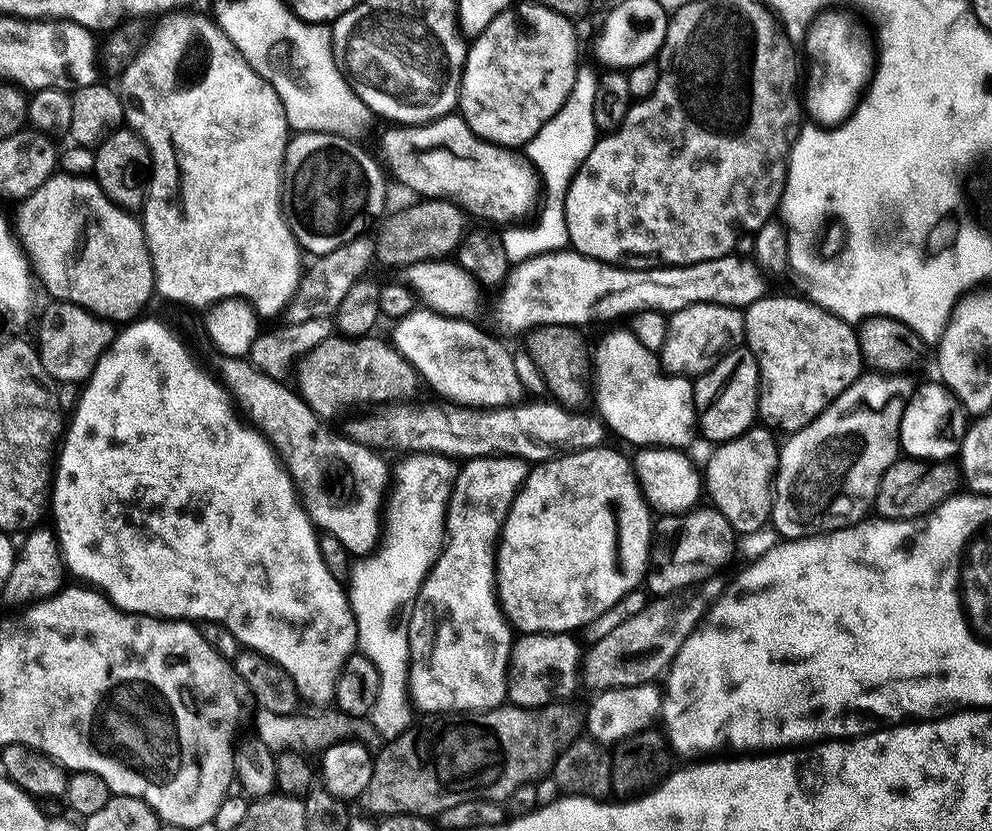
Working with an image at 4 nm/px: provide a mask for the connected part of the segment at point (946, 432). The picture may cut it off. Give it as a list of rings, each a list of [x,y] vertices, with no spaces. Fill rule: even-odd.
[[[940,382],[924,384],[921,388],[919,385],[906,402],[906,410],[902,414],[901,453],[916,462],[949,461],[960,451],[965,427],[966,412],[949,388]]]

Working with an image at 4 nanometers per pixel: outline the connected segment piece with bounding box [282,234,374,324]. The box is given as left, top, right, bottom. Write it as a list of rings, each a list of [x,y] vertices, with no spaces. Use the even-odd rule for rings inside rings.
[[[371,235],[356,236],[350,242],[330,250],[324,256],[315,257],[313,264],[303,269],[300,284],[292,300],[285,305],[282,316],[287,323],[306,322],[309,318],[335,317],[342,298],[349,292],[350,286],[365,275],[368,267],[374,264],[374,240]]]

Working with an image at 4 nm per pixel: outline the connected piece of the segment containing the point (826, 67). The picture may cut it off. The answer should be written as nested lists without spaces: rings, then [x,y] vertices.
[[[824,10],[816,16],[808,26],[808,31],[802,37],[804,48],[814,63],[808,68],[808,81],[802,84],[802,108],[809,121],[820,126],[835,126],[843,124],[851,116],[857,104],[860,103],[875,69],[878,59],[874,51],[874,40],[868,37],[868,32],[860,24],[855,24],[844,12]]]

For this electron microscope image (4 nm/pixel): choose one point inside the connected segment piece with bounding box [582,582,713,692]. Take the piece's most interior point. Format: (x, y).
(643, 647)

